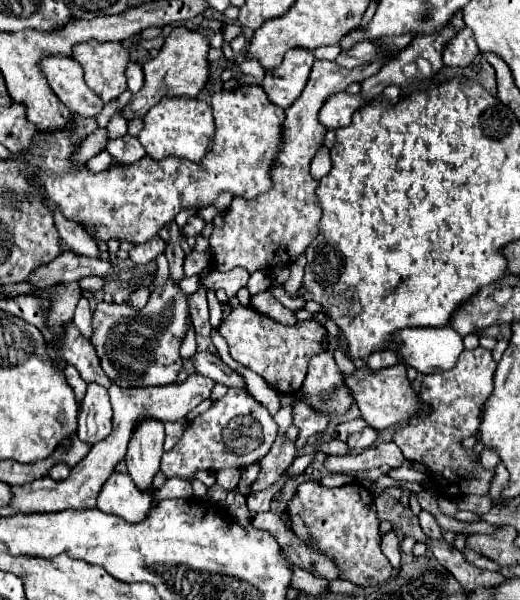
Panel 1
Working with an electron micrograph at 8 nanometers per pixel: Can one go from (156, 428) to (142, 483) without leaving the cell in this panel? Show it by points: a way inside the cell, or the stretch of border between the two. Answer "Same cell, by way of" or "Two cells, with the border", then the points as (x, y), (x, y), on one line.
Same cell, by way of (146, 452)

